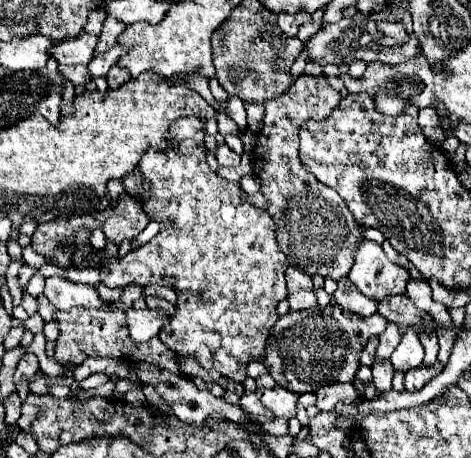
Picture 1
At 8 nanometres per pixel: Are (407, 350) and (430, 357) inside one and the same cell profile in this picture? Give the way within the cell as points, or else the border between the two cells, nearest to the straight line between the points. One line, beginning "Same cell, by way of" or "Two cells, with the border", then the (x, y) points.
Two cells, with the border (421, 334), (419, 338), (422, 347), (425, 351), (425, 355), (423, 358), (423, 366)

